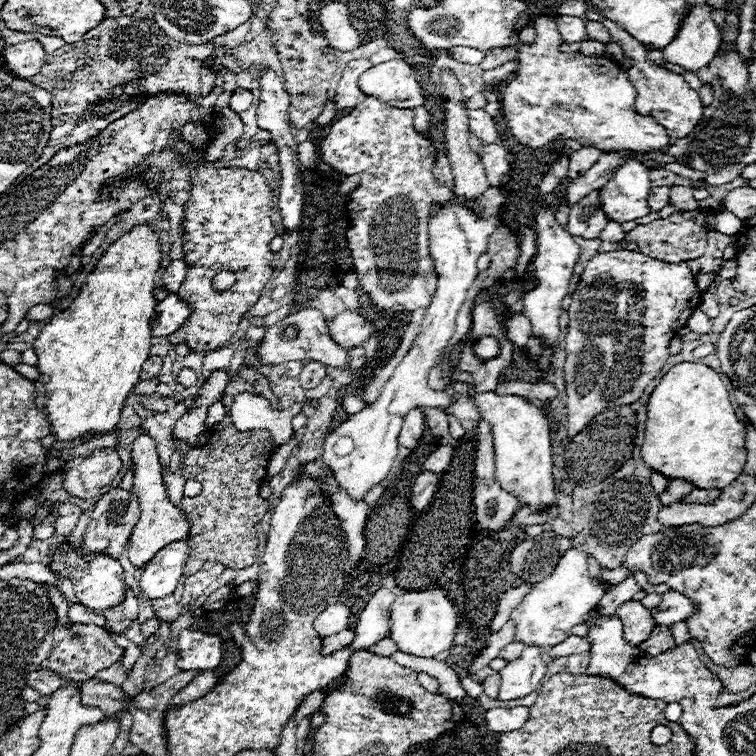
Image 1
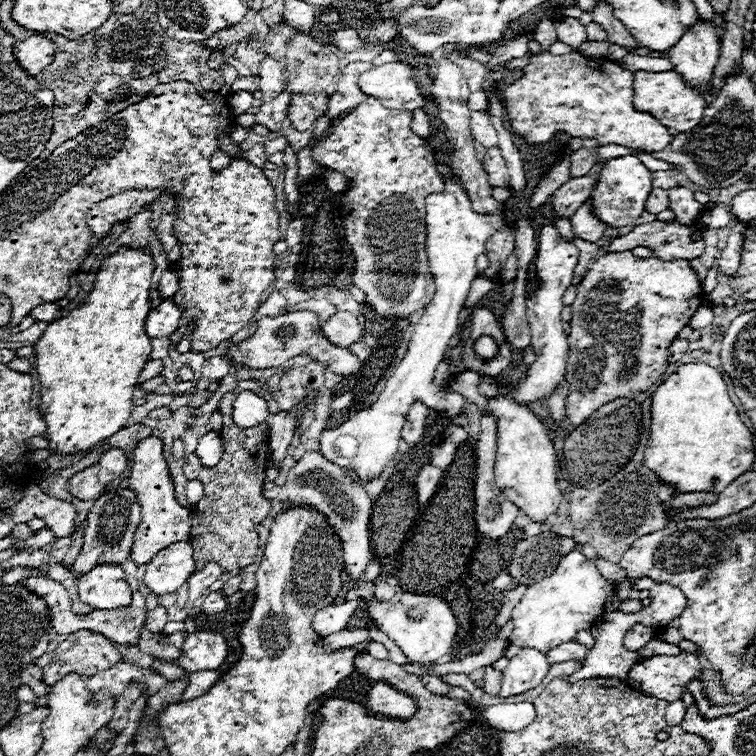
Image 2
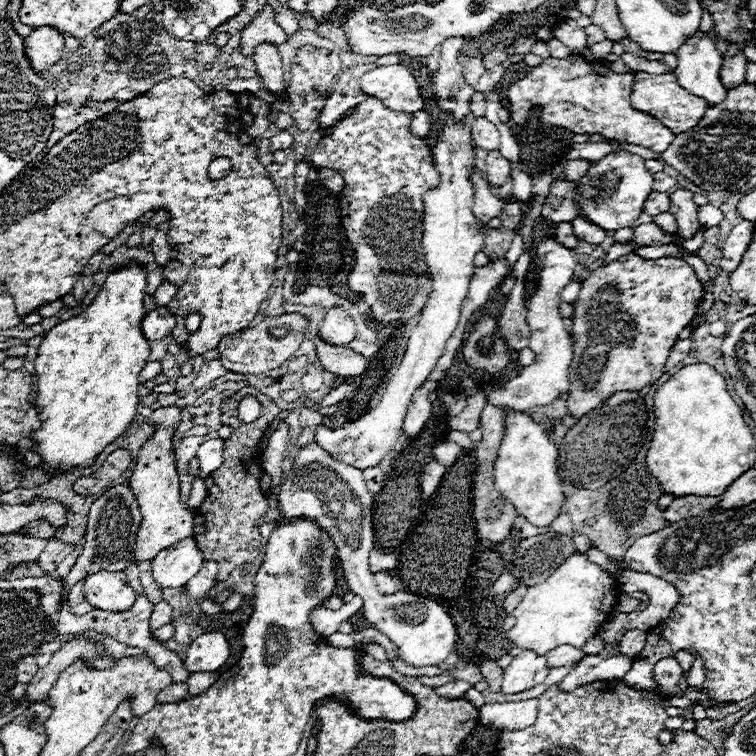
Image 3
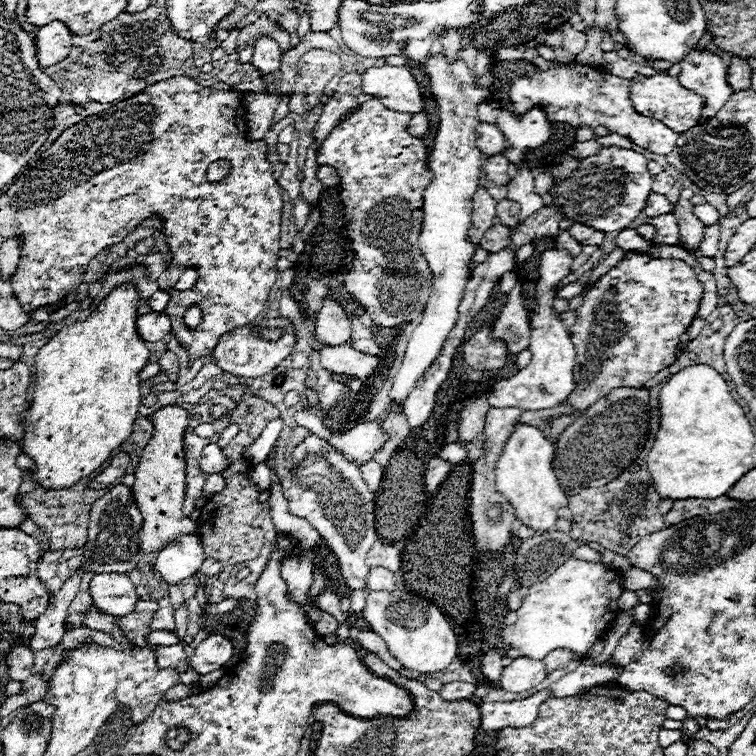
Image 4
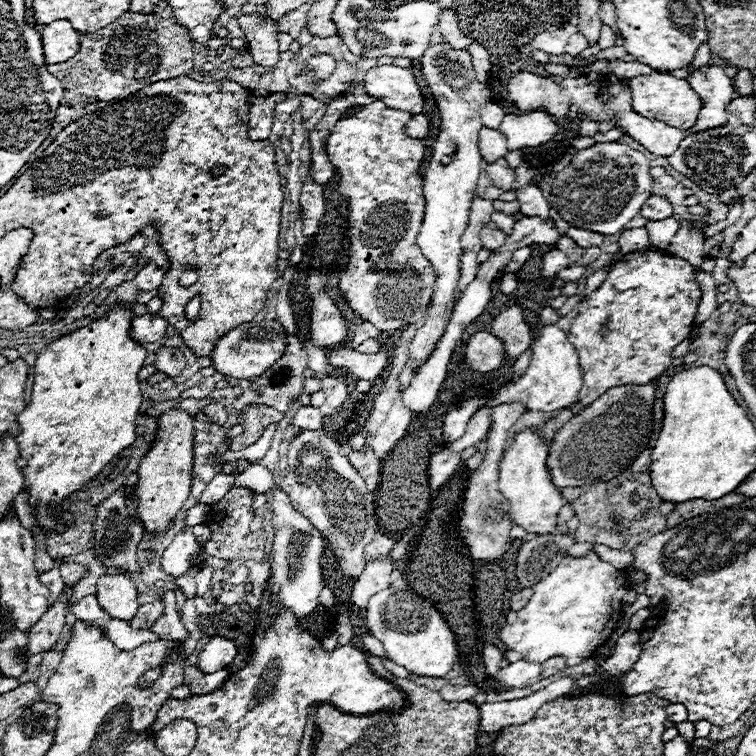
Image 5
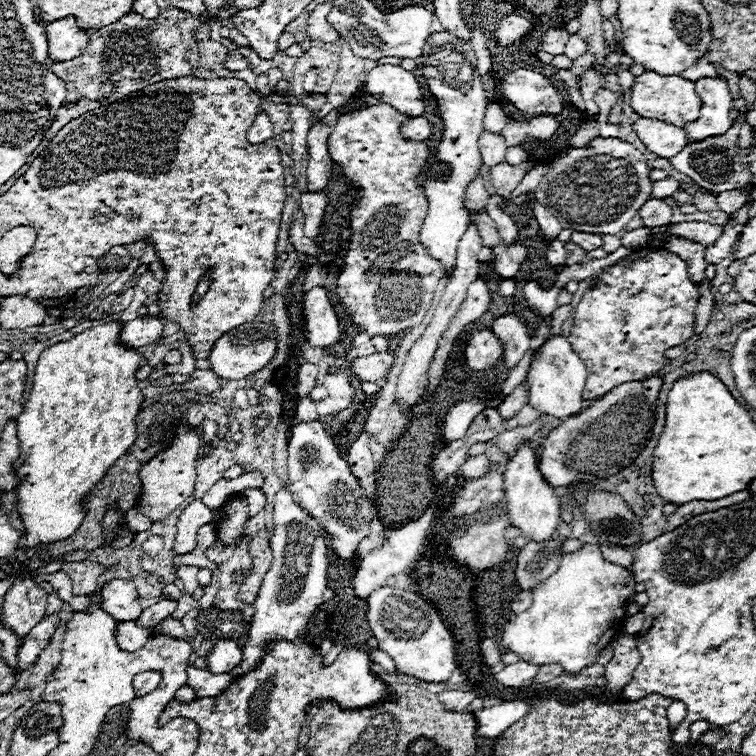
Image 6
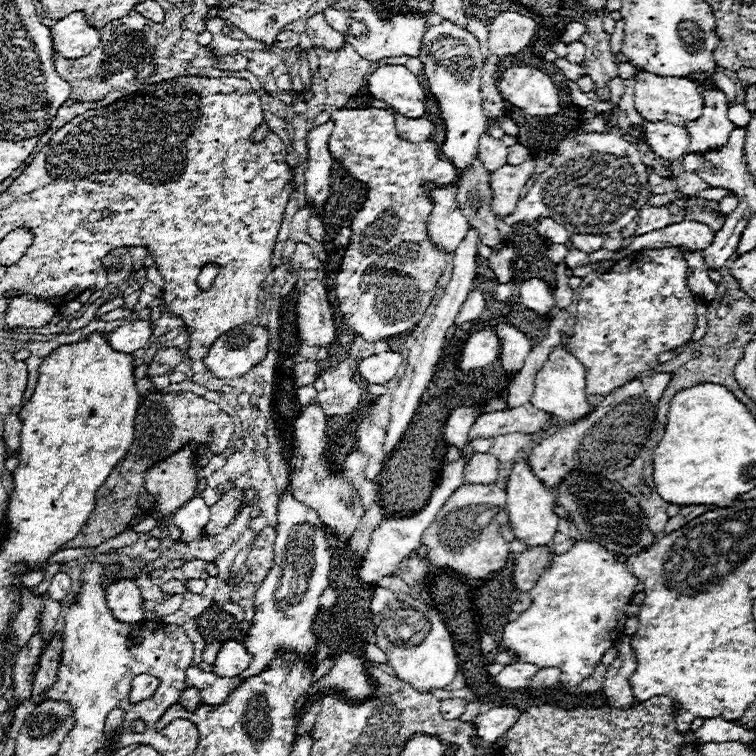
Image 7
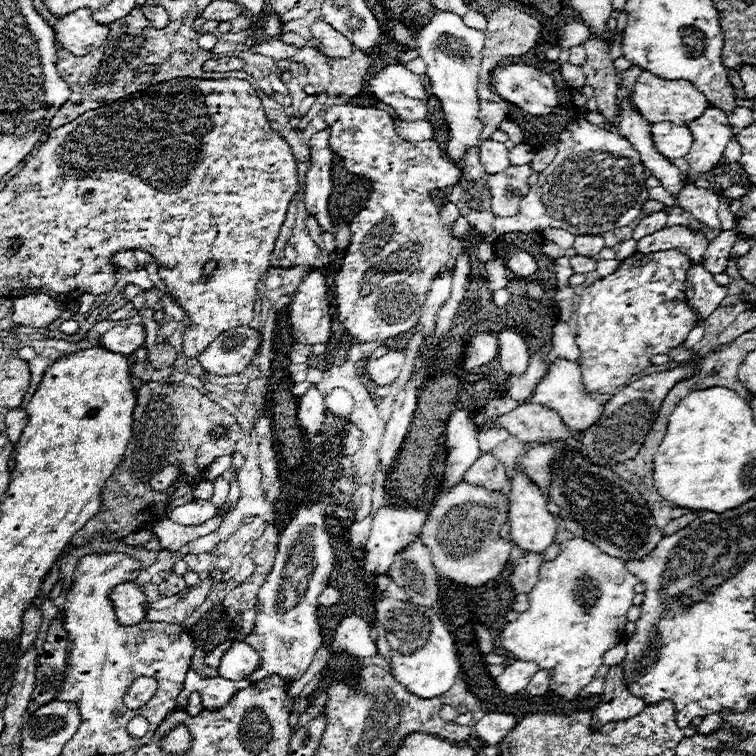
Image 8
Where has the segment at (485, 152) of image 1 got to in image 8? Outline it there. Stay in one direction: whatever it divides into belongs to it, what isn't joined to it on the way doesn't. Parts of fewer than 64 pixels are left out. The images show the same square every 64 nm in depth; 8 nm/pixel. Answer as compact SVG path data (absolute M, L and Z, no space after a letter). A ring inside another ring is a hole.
M510 166L500 174L492 174L488 178L488 186L492 192L492 212L496 216L512 216L518 212L520 198L528 192L528 176L532 174L532 166Z

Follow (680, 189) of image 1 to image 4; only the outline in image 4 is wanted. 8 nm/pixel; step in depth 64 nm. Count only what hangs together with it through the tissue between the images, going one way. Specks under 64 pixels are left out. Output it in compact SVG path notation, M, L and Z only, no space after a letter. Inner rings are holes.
M684 188L678 196L678 204L674 206L672 214L678 218L678 226L680 226L680 242L684 244L684 248L692 248L692 246L698 246L704 238L704 224L694 216L692 212L692 204L690 204L690 198L694 196L692 190Z

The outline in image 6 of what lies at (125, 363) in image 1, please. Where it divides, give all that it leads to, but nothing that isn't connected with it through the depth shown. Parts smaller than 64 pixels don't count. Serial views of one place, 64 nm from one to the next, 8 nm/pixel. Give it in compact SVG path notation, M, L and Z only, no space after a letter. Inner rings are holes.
M118 320L92 326L70 340L46 348L38 358L30 398L24 404L24 412L16 418L22 458L22 466L18 468L20 486L16 488L18 510L24 522L20 546L34 550L38 542L48 544L52 540L68 538L84 518L80 504L82 496L88 494L106 470L136 442L136 414L142 404L136 372L142 354L136 348L126 348L118 342L122 326L124 324Z

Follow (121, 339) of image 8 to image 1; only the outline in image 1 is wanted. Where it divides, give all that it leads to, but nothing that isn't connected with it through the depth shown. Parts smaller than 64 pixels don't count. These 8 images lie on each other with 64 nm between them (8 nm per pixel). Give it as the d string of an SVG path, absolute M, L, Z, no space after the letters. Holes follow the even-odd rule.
M168 294L156 306L156 318L152 320L152 336L170 336L174 334L190 316L190 308L178 294Z

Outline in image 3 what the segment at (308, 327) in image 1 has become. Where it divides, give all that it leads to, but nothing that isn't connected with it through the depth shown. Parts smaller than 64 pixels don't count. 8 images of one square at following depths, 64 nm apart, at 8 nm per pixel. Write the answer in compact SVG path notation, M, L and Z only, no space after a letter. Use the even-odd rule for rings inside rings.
M302 314L266 316L256 328L230 334L220 342L218 352L220 352L222 366L226 366L226 370L230 372L240 372L240 374L262 374L280 368L300 348L308 324L310 318L304 318ZM320 336L314 338L314 346L322 368L336 376L360 376L368 366L368 360L364 360L352 348L332 346L324 342Z

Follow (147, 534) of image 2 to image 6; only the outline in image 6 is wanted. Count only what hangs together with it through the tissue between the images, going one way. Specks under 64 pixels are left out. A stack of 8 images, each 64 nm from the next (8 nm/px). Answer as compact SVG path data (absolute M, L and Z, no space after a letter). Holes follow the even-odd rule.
M180 422L176 426L174 440L170 442L168 448L158 452L152 460L148 460L140 468L140 480L142 480L142 490L140 490L140 500L138 500L138 510L148 516L150 522L162 522L172 510L176 510L184 500L192 496L194 482L196 482L196 454L200 448L200 438L192 426L186 422Z

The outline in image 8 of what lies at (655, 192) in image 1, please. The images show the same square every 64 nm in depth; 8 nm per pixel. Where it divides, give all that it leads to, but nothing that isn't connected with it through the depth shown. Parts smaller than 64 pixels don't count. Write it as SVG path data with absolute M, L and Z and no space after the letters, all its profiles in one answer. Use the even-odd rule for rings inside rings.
M664 210L652 212L652 214L648 214L648 216L642 216L642 218L640 218L640 224L638 224L638 226L634 228L634 232L632 232L632 238L638 240L638 238L642 238L642 236L648 236L648 234L652 234L652 232L662 230L662 228L666 226L666 220L668 220L668 214L666 214Z

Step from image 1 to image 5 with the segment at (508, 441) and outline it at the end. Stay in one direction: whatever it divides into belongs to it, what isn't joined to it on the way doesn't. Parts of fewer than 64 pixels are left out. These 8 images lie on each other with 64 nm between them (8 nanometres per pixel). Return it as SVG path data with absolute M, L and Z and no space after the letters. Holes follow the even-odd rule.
M522 430L514 436L508 450L502 454L498 466L498 490L508 498L512 520L532 534L550 534L556 530L558 510L566 504L560 490L552 484L552 476L546 466L548 444L534 432Z

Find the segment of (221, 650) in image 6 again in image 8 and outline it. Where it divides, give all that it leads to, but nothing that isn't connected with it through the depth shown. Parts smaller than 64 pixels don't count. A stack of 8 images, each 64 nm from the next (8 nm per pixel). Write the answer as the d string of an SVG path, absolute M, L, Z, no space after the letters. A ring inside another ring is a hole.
M232 642L220 660L218 674L228 680L244 680L248 672L256 670L258 662L260 656L246 642Z

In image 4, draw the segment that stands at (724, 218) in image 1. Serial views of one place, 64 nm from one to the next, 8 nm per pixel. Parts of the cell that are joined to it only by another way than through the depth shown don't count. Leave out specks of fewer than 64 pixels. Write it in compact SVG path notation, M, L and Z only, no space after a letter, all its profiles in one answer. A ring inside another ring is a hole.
M702 204L702 206L694 206L694 214L696 218L700 218L706 226L712 226L712 224L718 224L720 220L720 214L716 208L712 208L710 204Z

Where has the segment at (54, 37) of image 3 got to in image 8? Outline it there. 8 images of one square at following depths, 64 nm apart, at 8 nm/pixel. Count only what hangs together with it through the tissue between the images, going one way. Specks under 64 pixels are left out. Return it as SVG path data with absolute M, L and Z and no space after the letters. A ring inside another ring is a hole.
M80 8L66 14L52 28L56 34L56 42L74 56L84 56L96 50L108 34L106 26L94 22L88 8Z

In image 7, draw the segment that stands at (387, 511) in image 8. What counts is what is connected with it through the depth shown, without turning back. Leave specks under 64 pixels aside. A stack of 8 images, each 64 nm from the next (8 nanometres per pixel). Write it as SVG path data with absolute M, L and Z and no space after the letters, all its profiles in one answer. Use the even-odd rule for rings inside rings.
M475 404L472 406L460 406L448 416L446 426L444 426L444 437L448 444L454 444L462 448L468 440L468 430L472 428L474 420L481 414L481 406ZM468 444L468 446L464 448L464 458L460 458L456 464L446 466L446 468L442 470L440 484L438 484L438 488L432 492L430 502L426 504L424 510L420 510L420 512L416 512L416 514L410 514L410 516L388 516L388 518L384 518L384 522L374 530L374 534L372 534L372 544L370 544L368 552L364 554L364 558L362 558L362 566L360 566L360 570L358 570L358 582L360 582L360 584L374 586L374 584L378 584L384 576L394 576L394 574L398 572L400 564L402 564L404 560L408 560L408 558L410 558L414 552L418 552L420 548L422 548L420 556L426 556L426 554L428 554L428 550L426 550L424 544L422 544L422 534L424 534L424 530L436 520L436 514L440 512L440 508L444 506L444 502L464 484L462 472L464 472L464 464L466 464L466 460L468 460L470 456L472 456L472 448L470 448L470 444Z

